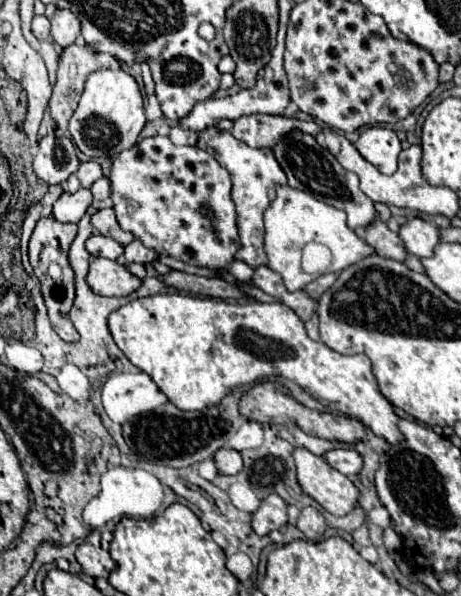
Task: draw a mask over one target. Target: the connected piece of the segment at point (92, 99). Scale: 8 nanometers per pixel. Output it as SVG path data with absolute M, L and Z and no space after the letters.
M99 69L87 77L85 91L73 117L69 119L67 129L71 133L75 147L81 153L85 153L91 159L99 159L99 157L115 157L123 149L135 145L145 123L147 121L143 113L143 97L137 81L123 69L117 71Z

